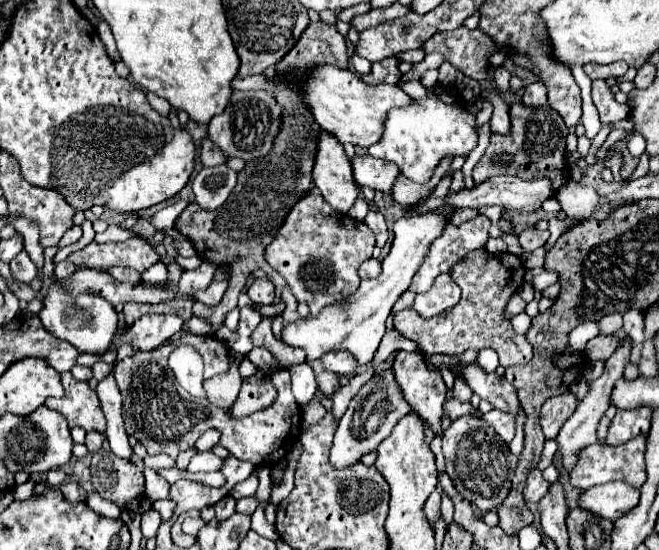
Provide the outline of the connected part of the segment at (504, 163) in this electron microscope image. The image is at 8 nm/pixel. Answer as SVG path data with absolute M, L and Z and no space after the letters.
M521 104L511 106L511 132L507 136L491 134L491 144L487 146L483 158L473 168L473 178L477 184L501 174L501 170L517 168L513 174L523 180L549 178L553 192L557 192L569 180L569 168L565 164L565 138L569 130L563 118L551 106L529 108Z

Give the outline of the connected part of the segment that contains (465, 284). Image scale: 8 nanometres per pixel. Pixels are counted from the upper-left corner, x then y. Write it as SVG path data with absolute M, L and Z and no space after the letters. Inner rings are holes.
M479 250L477 254L469 254L457 266L453 266L451 276L461 288L461 300L457 306L445 310L437 318L417 318L411 308L405 308L395 316L395 328L401 336L413 340L425 356L433 354L447 354L459 356L469 348L493 348L499 354L499 362L503 368L515 364L527 364L533 358L533 346L527 342L525 336L515 334L511 322L503 318L503 308L509 298L517 292L523 282L525 268L521 260L513 254L487 254Z

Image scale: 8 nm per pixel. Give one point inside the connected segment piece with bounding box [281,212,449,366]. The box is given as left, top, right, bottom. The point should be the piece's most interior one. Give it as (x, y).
(357, 324)

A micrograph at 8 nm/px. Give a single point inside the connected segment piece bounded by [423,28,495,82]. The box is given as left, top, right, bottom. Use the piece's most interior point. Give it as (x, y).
(468, 50)

